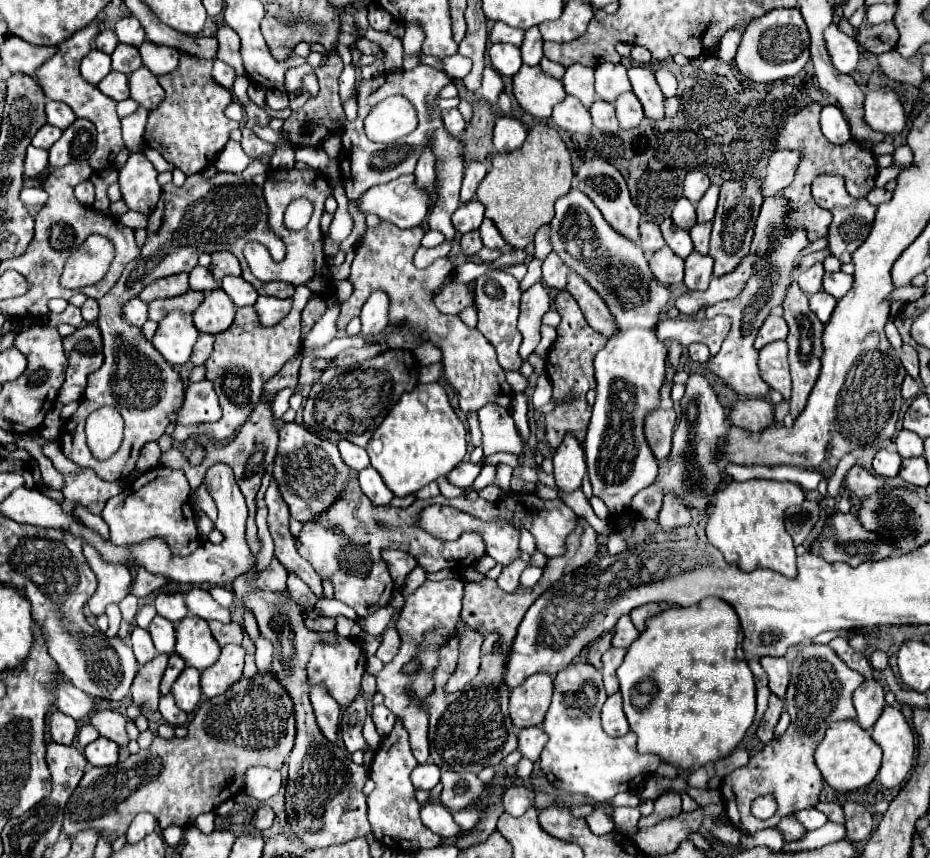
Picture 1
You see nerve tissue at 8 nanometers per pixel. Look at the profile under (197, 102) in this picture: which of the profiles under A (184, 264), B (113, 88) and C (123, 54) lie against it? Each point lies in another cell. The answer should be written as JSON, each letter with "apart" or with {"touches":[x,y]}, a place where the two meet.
{"A":{"touches":[194,173]},"B":"apart","C":"apart"}

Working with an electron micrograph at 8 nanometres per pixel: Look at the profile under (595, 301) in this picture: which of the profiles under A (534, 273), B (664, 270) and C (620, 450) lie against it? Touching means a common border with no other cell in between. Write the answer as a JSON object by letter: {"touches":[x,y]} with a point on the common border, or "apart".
{"A":"apart","B":"apart","C":{"touches":[602,299]}}

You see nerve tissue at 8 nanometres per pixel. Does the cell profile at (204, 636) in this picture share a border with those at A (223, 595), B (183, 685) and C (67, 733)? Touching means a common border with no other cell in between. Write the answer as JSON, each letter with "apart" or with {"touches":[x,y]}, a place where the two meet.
{"A":"apart","B":{"touches":[194,667]},"C":"apart"}

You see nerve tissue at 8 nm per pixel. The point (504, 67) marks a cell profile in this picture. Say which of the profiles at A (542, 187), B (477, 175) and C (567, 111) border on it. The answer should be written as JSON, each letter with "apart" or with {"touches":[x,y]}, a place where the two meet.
{"A":"apart","B":"apart","C":"apart"}

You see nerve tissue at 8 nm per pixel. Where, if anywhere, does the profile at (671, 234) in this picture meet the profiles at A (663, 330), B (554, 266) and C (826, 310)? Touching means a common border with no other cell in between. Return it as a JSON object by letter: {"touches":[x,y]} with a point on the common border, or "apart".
{"A":"apart","B":"apart","C":"apart"}

